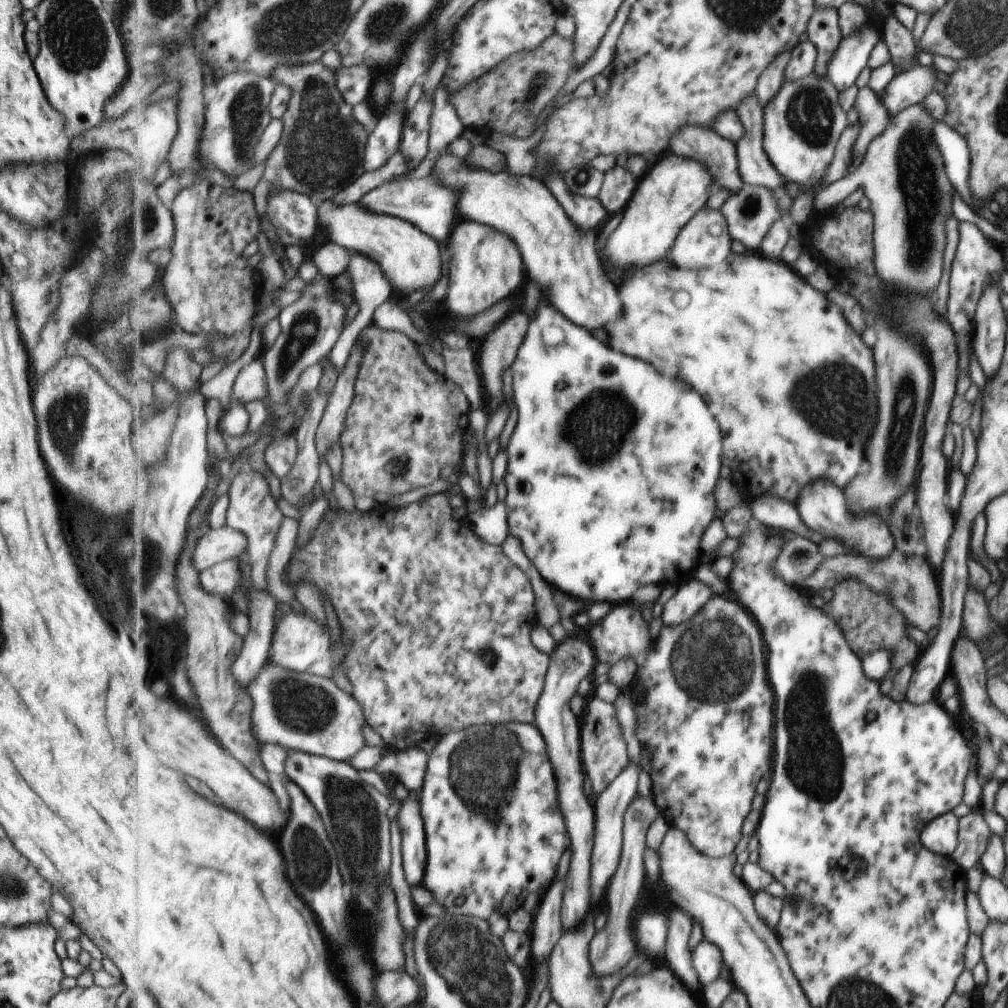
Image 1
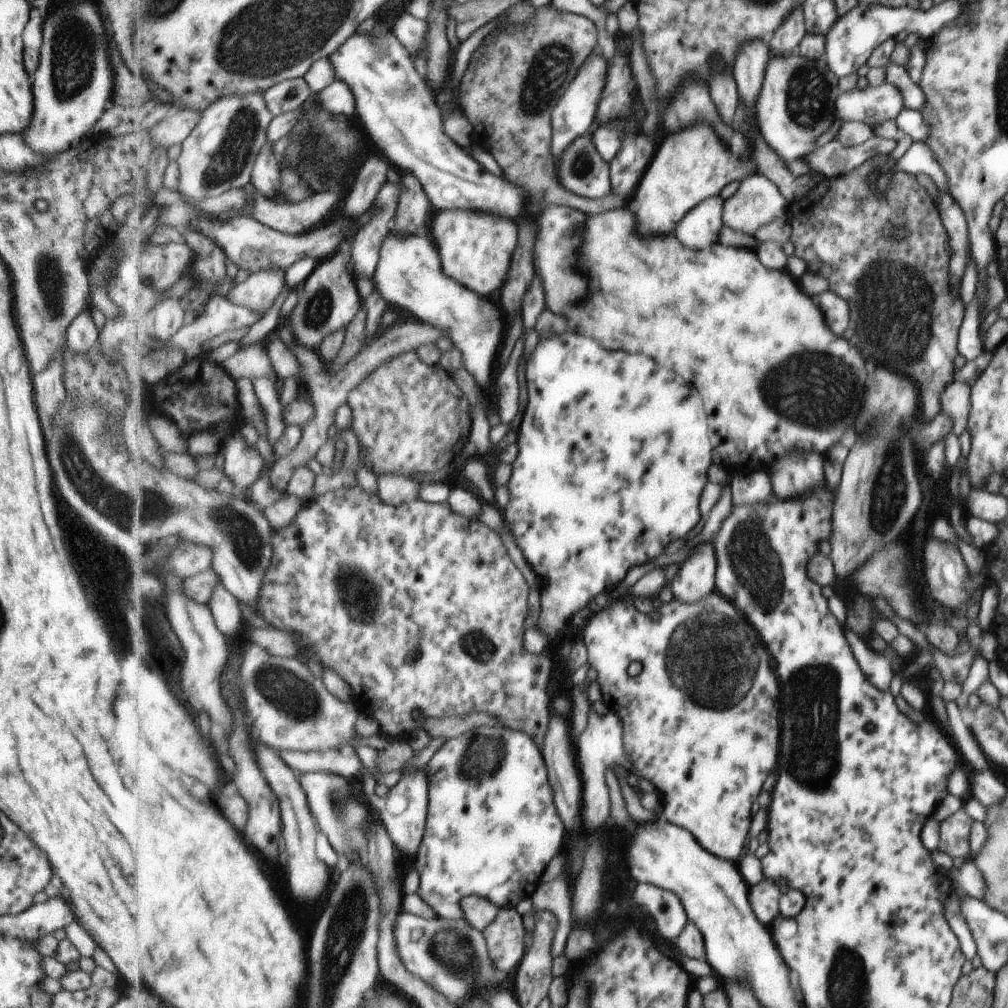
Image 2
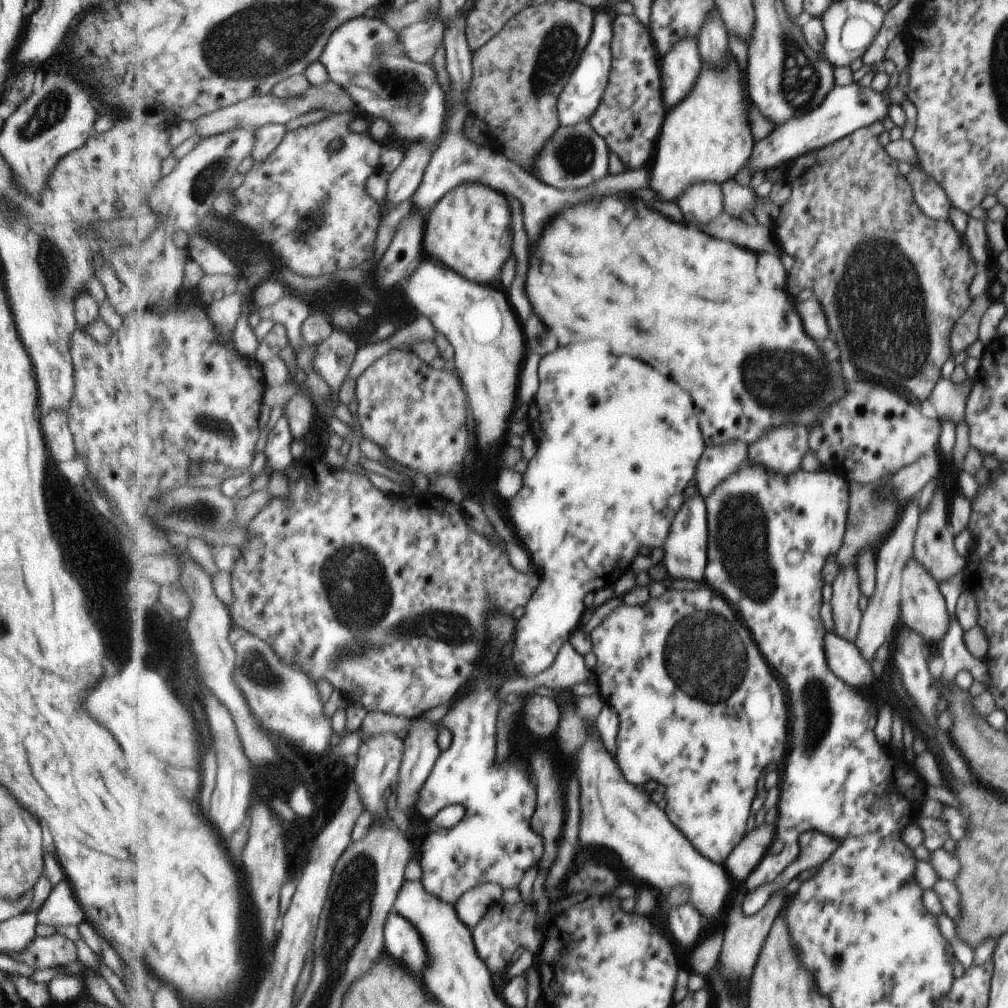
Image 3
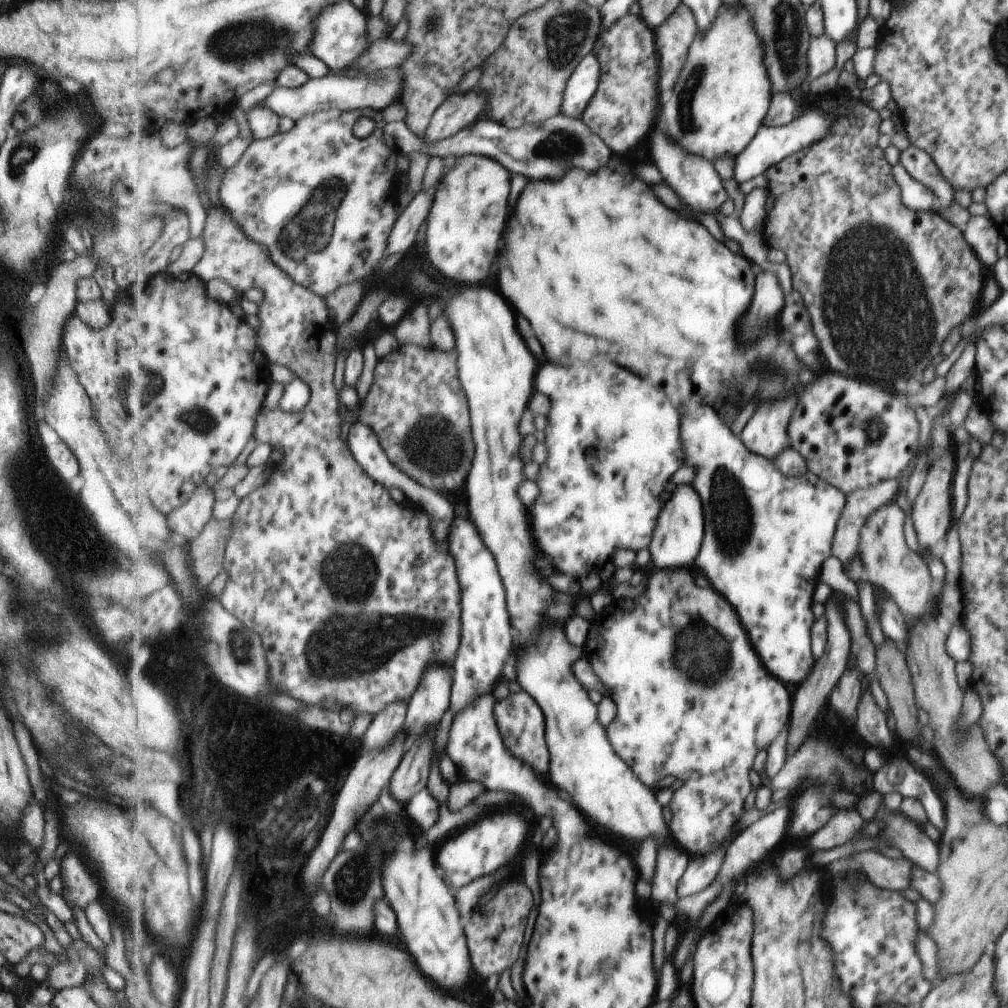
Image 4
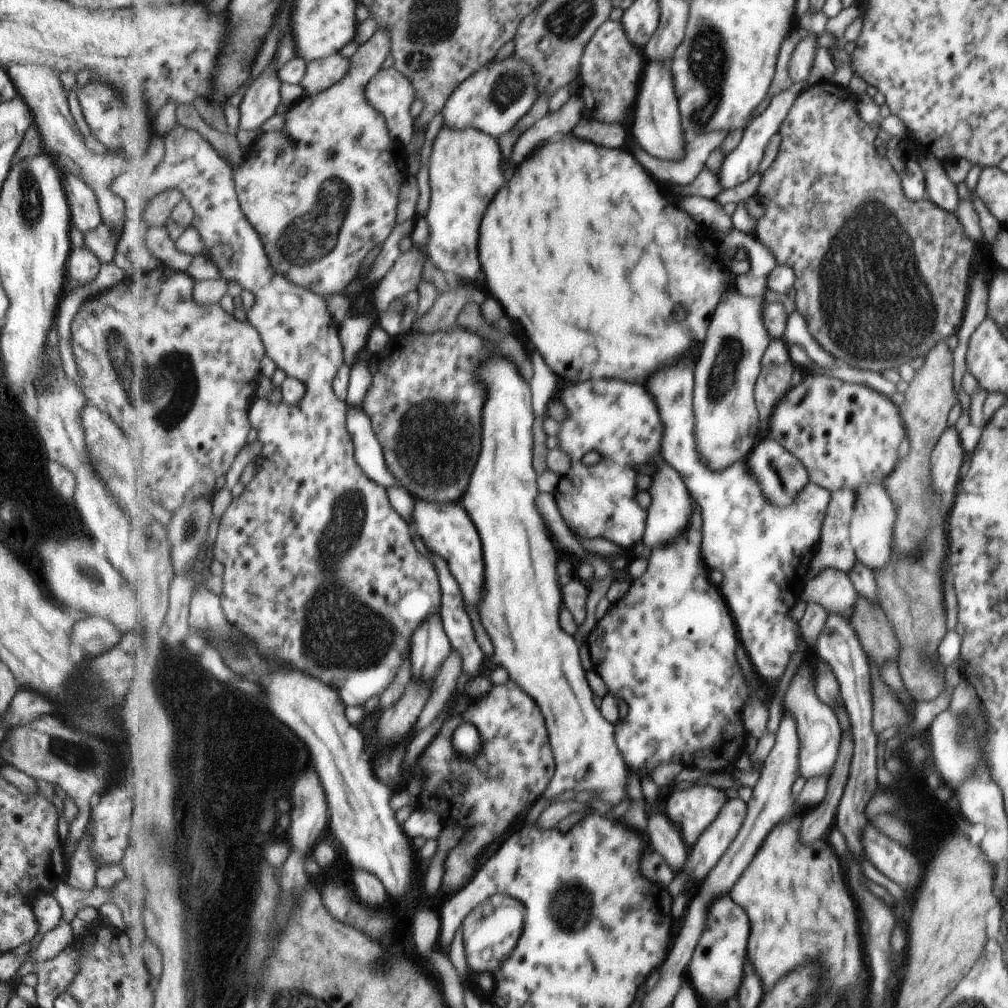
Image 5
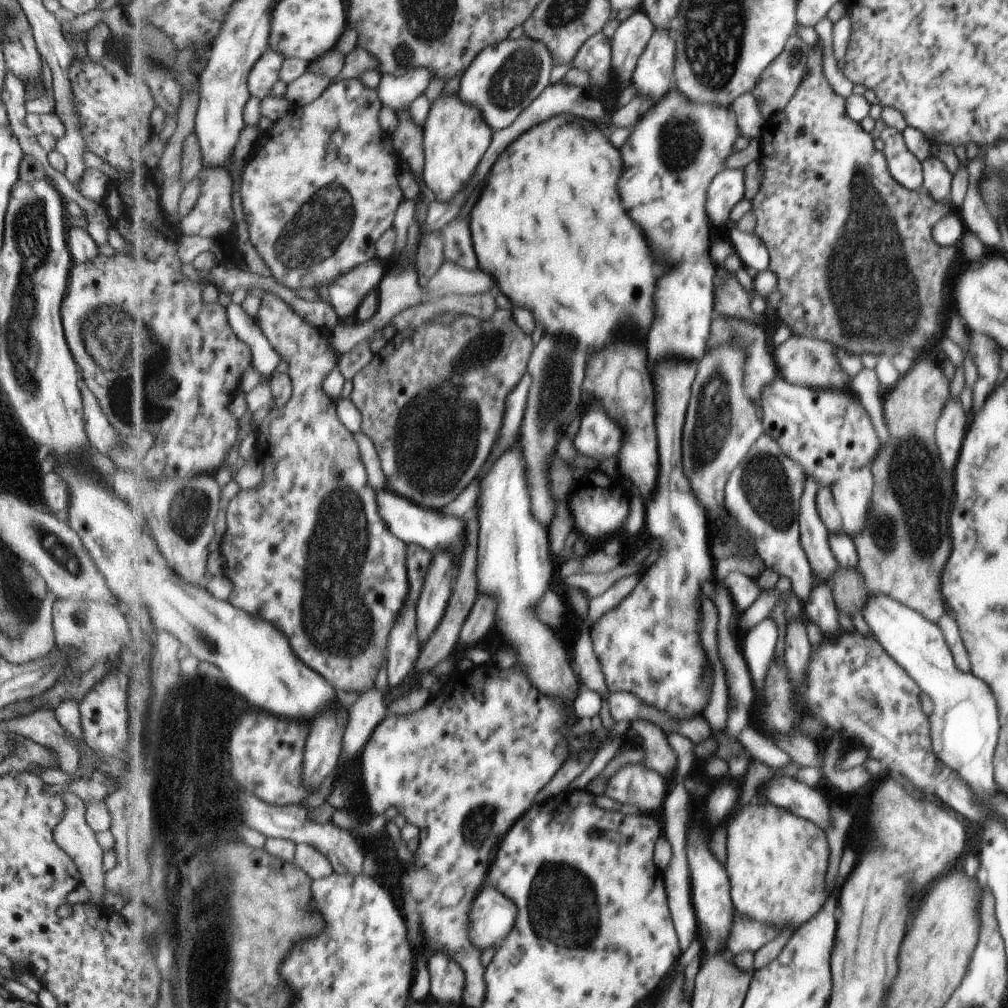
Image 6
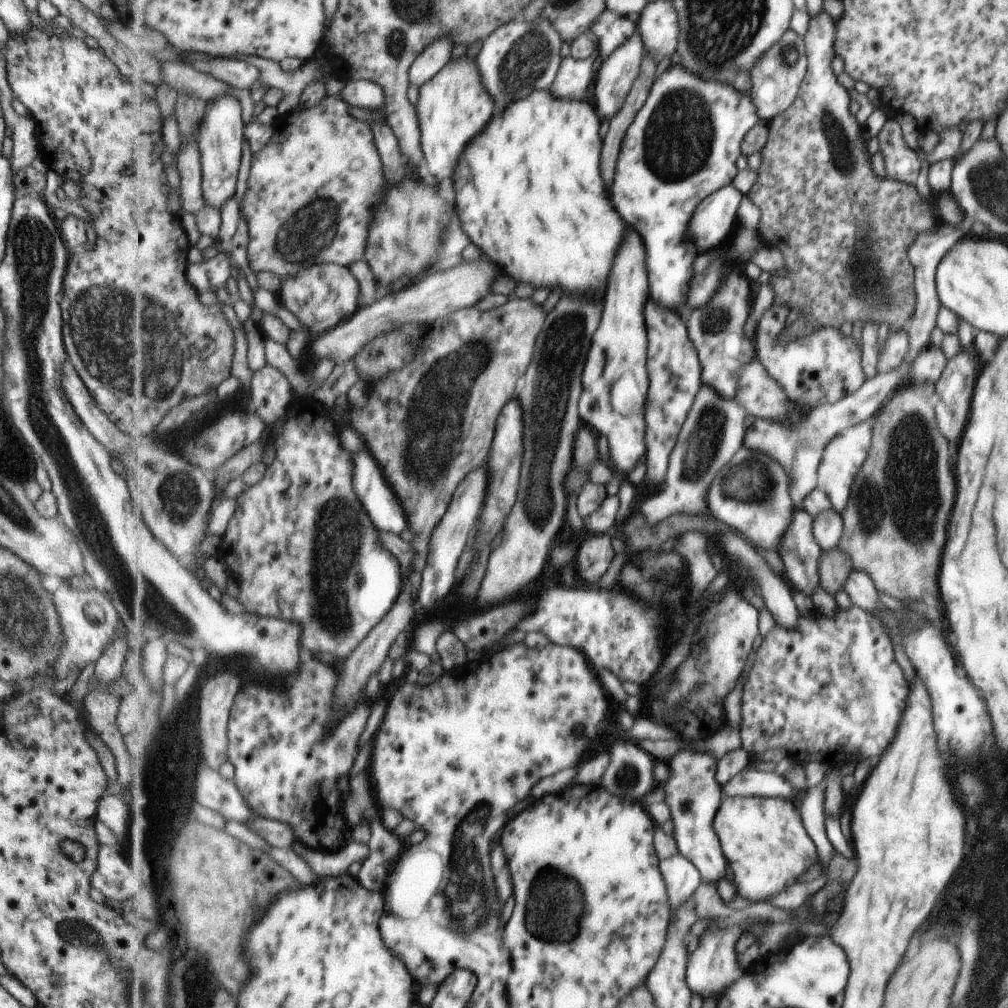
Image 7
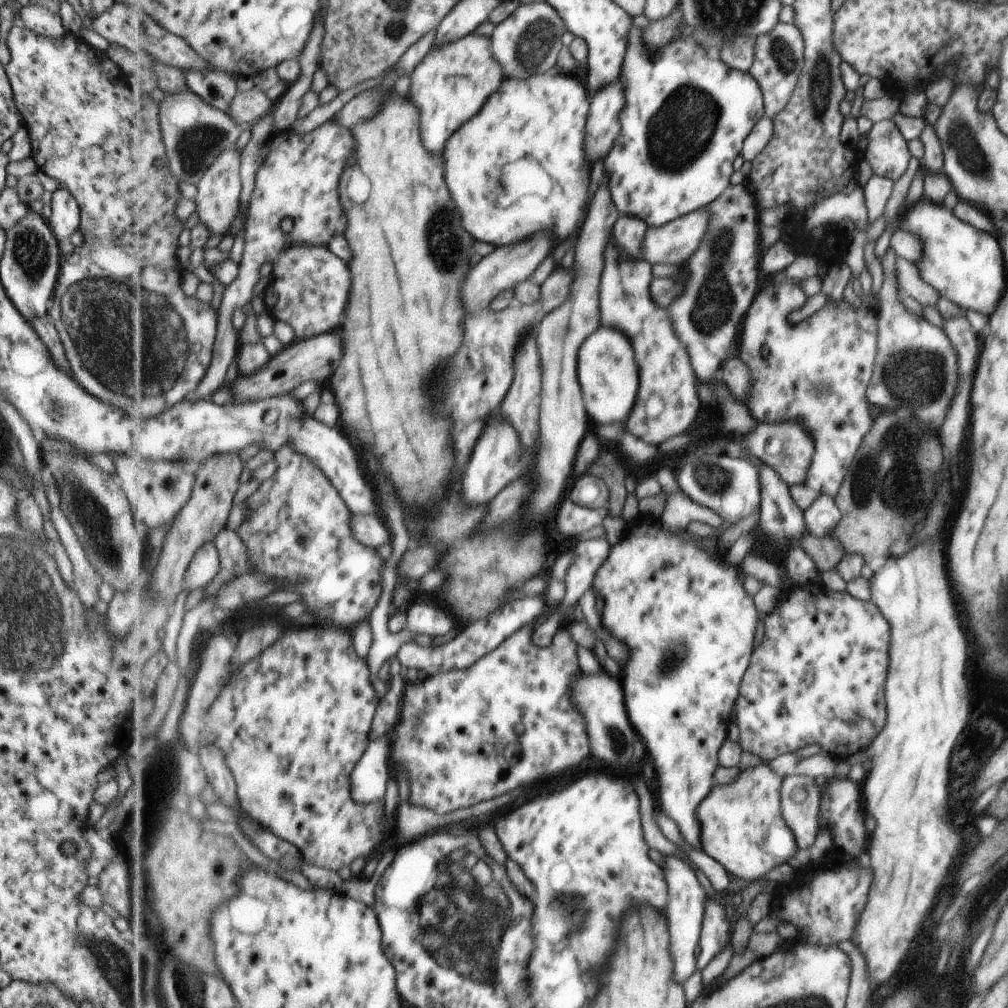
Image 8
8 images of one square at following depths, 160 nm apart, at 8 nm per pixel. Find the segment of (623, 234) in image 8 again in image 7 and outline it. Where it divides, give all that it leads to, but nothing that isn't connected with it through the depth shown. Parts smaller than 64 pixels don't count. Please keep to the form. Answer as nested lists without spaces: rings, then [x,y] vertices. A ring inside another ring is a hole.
[[[627,228],[621,250],[617,252],[609,288],[605,296],[605,318],[601,330],[593,336],[593,346],[589,362],[585,366],[584,392],[580,398],[580,417],[583,422],[595,428],[597,434],[609,438],[607,442],[609,457],[615,462],[616,472],[613,480],[605,484],[608,495],[615,495],[621,474],[627,474],[637,466],[637,460],[645,456],[645,404],[649,390],[647,376],[647,328],[645,328],[645,302],[649,298],[647,282],[647,252],[641,236]],[[607,352],[607,358],[605,358]],[[613,374],[619,374],[613,382]],[[615,384],[615,386],[613,386]]]

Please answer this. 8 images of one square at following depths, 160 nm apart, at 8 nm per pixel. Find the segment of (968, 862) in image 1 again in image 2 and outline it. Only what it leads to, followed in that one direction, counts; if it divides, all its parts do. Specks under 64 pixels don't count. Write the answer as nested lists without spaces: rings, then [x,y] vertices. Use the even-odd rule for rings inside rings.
[[[959,808],[939,822],[939,842],[937,850],[945,852],[951,858],[970,859],[969,854],[969,826],[971,818]]]

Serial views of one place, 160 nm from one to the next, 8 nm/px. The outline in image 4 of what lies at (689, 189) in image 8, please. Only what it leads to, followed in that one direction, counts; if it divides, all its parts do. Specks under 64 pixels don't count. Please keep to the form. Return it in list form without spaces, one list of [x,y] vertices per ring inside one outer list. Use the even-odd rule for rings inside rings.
[[[687,406],[687,412],[681,414],[681,436],[687,464],[697,468],[693,486],[705,508],[705,538],[695,566],[699,564],[705,570],[703,574],[709,576],[709,584],[737,606],[737,614],[741,614],[741,622],[745,622],[749,638],[755,642],[755,650],[769,666],[769,672],[777,674],[781,682],[801,682],[813,664],[809,648],[811,594],[819,566],[830,556],[836,524],[844,508],[844,493],[813,473],[796,477],[781,474],[771,459],[752,451],[709,406]]]

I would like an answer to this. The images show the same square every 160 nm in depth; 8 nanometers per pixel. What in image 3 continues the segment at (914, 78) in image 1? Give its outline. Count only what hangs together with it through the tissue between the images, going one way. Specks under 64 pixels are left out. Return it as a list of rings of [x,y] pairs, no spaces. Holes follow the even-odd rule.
[[[855,83],[833,86],[831,92],[811,110],[777,125],[769,136],[755,142],[750,163],[733,176],[735,182],[740,186],[749,187],[756,171],[765,171],[784,163],[791,163],[813,149],[833,144],[850,132],[869,126],[873,121],[884,121],[884,118],[888,117],[888,104],[883,103],[880,95],[881,93],[873,92],[869,87],[863,88]]]

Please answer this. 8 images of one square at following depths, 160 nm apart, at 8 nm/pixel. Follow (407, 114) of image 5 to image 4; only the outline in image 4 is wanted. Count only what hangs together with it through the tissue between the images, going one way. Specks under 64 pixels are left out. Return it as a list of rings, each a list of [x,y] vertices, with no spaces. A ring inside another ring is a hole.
[[[388,68],[377,73],[367,73],[350,79],[335,74],[323,78],[310,78],[305,84],[295,88],[279,87],[264,100],[263,104],[273,109],[279,116],[287,116],[293,121],[299,117],[320,113],[333,112],[333,108],[341,112],[351,112],[353,109],[374,108],[379,112],[393,106],[404,91],[403,72],[398,68]]]

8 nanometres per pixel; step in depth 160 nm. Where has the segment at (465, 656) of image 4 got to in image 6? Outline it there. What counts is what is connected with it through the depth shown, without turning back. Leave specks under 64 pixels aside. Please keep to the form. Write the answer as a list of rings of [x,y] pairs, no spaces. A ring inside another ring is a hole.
[[[389,488],[376,490],[377,500],[381,506],[381,516],[388,523],[388,527],[397,538],[405,540],[405,543],[415,542],[423,548],[427,548],[429,552],[439,552],[439,550],[457,550],[459,546],[465,544],[465,526],[461,526],[463,522],[457,518],[447,518],[443,514],[439,514],[437,510],[427,510],[421,508],[417,504],[411,504],[411,500],[395,494],[395,491]]]

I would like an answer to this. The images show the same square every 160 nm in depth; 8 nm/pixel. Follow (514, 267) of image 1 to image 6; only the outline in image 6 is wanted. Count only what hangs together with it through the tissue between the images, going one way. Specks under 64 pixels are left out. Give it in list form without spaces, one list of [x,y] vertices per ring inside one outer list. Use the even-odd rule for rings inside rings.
[[[458,92],[443,95],[431,103],[424,124],[424,153],[426,156],[424,182],[436,194],[435,200],[452,201],[471,180],[485,150],[492,144],[495,130],[484,118],[484,112],[462,101]],[[469,215],[465,218],[457,217],[453,223],[442,231],[445,240],[445,258],[453,260],[467,270],[477,270],[477,254],[473,248]]]

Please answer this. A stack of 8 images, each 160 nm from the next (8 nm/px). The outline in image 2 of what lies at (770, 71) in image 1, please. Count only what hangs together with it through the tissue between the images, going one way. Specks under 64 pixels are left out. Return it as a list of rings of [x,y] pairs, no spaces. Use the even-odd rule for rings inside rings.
[[[795,8],[781,28],[771,36],[769,43],[770,54],[773,56],[791,56],[797,53],[797,46],[806,34],[802,8]]]

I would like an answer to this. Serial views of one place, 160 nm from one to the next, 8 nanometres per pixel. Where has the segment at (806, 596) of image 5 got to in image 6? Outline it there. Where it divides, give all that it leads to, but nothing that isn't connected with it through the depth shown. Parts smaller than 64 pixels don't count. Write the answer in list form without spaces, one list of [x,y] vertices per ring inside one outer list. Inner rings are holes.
[[[805,475],[801,496],[798,500],[799,542],[807,557],[813,580],[825,579],[830,582],[838,562],[829,550],[828,530],[818,517],[815,495],[818,484],[814,478]]]

